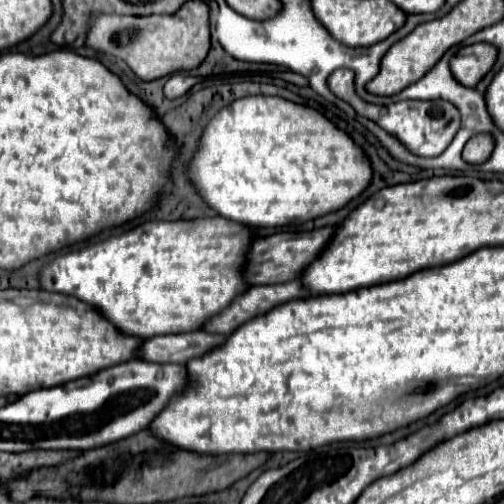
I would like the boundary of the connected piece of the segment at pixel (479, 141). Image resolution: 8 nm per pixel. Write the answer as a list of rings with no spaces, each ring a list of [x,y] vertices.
[[[475,135],[463,149],[463,159],[467,163],[485,163],[495,147],[495,139],[491,135]]]

